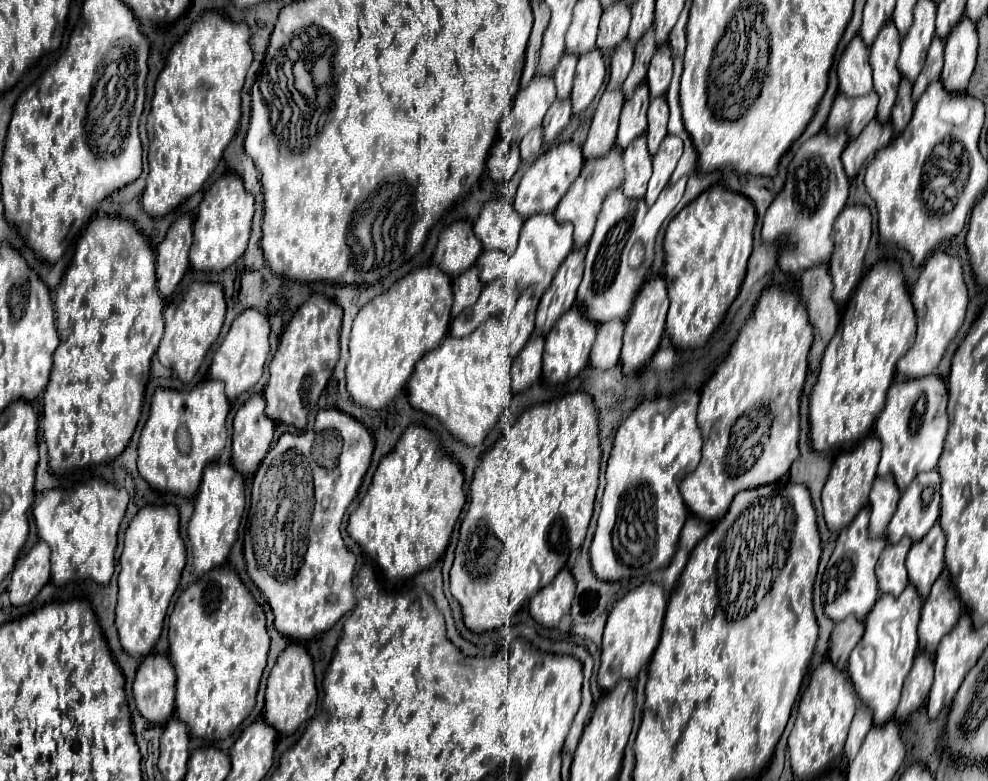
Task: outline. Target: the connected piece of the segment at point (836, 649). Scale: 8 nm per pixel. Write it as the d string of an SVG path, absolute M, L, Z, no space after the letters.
M848 617L840 623L836 623L834 631L832 631L832 641L830 641L830 661L838 667L838 669L846 669L848 657L852 653L852 649L858 645L858 641L864 635L864 621L856 619L856 617Z

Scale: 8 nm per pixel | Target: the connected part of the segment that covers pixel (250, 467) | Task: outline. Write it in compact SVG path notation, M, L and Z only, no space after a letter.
M252 395L234 417L232 465L246 477L252 477L272 445L274 421L266 415L262 395Z

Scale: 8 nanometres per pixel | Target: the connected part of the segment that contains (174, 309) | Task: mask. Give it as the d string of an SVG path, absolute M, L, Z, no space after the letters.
M210 281L192 283L188 293L180 301L170 303L164 309L164 337L160 341L156 355L162 365L170 367L180 377L182 383L192 381L200 363L204 361L204 355L218 339L224 323L224 313L226 313L224 287L220 283L210 283Z

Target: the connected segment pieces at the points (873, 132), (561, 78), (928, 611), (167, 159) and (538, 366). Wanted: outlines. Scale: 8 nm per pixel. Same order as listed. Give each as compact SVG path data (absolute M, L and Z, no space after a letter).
M872 119L864 131L852 139L844 153L842 153L842 163L844 163L844 171L850 179L856 177L856 173L860 171L860 167L864 165L864 161L868 157L872 157L876 151L880 151L884 145L888 145L892 141L892 123L878 123L876 119Z
M564 53L560 63L556 65L554 69L554 81L556 81L556 91L558 91L558 97L564 99L564 97L570 97L570 91L572 91L572 77L574 77L574 69L576 69L576 61L578 57L576 55L570 55L570 53Z
M942 573L932 585L932 591L922 605L922 617L918 625L920 649L934 653L940 639L956 625L960 611L962 611L962 603L956 597L956 591L948 575Z
M214 11L200 15L194 25L174 43L168 53L166 65L156 81L156 93L152 99L152 111L148 115L148 165L150 173L142 195L142 207L152 217L162 217L176 209L186 197L200 191L206 179L218 165L226 145L236 135L240 123L240 91L244 87L246 73L252 65L254 53L250 47L250 27L240 21L234 23Z
M538 331L532 333L524 349L512 361L512 391L524 391L534 381L540 379L542 373L542 335Z

